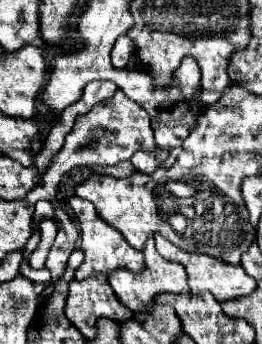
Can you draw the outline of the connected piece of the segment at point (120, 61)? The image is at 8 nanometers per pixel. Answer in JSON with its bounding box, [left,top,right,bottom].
[111,35,133,67]

